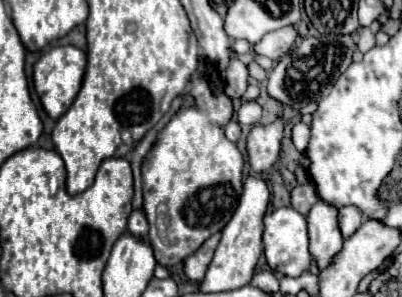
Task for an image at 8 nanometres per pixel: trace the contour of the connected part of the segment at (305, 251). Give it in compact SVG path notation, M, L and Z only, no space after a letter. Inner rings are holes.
M279 208L269 212L263 218L263 246L267 264L273 272L279 272L283 276L301 276L311 266L311 254L309 254L309 236L307 236L307 220L293 208Z

